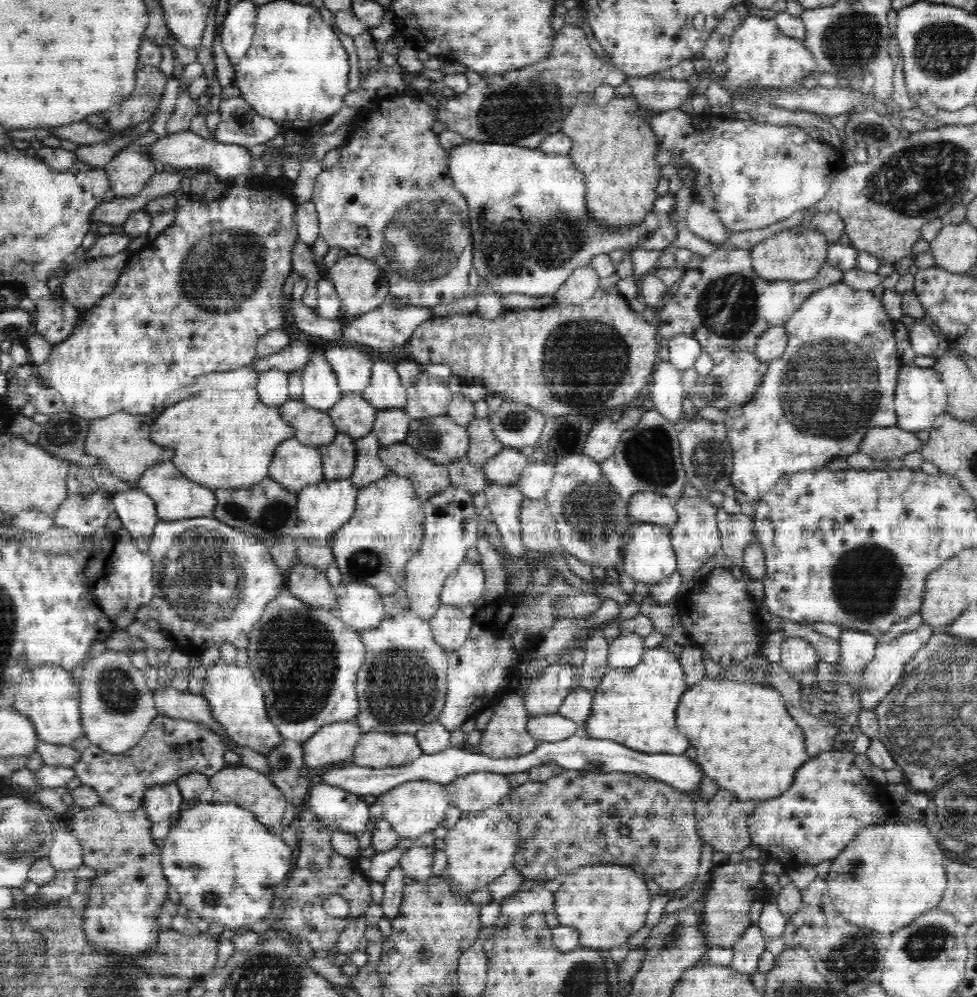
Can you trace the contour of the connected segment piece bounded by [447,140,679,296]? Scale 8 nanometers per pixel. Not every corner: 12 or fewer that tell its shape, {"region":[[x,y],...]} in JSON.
{"region":[[474,140],[447,170],[472,267],[554,295],[620,249],[673,249],[668,213],[608,227],[570,154]]}

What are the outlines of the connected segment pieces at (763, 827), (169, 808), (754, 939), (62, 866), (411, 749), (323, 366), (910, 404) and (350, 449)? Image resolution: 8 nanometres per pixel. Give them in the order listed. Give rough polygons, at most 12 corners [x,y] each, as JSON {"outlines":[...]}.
{"outlines":[[[852,751],[811,757],[748,821],[785,866],[884,822]],[[174,782],[149,787],[142,806],[155,823],[180,811]],[[758,925],[731,947],[731,967],[744,977],[758,972],[766,941]],[[65,826],[47,857],[56,871],[76,871],[83,862],[80,843]],[[369,731],[350,762],[381,769],[422,753],[415,733]],[[324,354],[302,369],[304,397],[312,409],[330,411],[342,398]],[[904,365],[894,406],[897,427],[926,430],[949,394],[930,366]],[[338,433],[316,447],[326,481],[350,479],[355,440]]]}

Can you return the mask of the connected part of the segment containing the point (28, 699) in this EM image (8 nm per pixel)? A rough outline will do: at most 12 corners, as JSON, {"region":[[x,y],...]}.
{"region":[[32,669],[12,708],[40,741],[70,745],[83,735],[72,671]]}

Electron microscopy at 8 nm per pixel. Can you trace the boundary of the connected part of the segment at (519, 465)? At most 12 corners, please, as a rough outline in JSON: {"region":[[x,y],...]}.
{"region":[[505,447],[484,463],[490,483],[516,485],[529,463]]}

